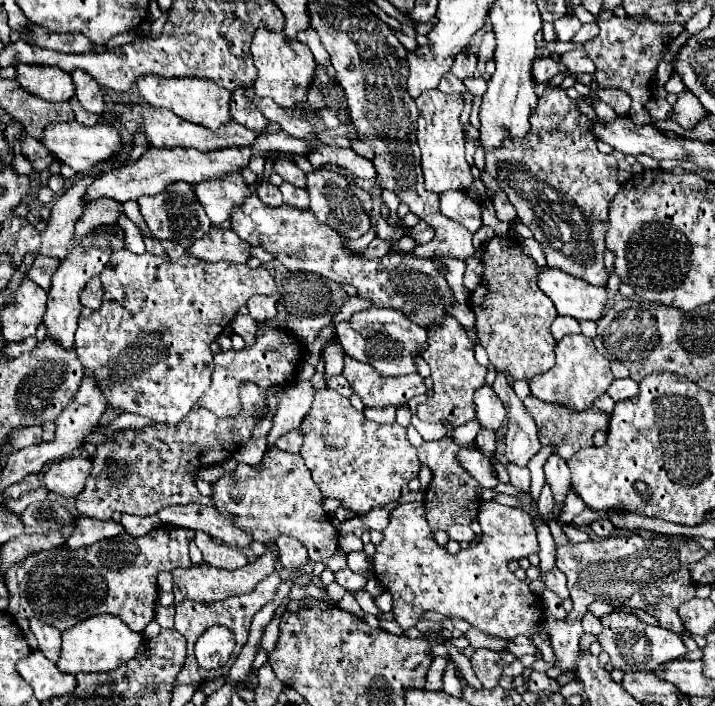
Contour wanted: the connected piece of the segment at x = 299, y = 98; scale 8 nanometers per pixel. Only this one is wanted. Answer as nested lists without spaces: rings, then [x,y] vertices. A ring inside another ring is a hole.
[[[260,28],[252,40],[252,56],[258,68],[258,76],[252,84],[254,94],[258,98],[270,96],[278,106],[290,108],[292,104],[304,104],[306,88],[314,76],[316,62],[310,48],[298,40],[288,40],[282,32],[272,32],[268,28]]]

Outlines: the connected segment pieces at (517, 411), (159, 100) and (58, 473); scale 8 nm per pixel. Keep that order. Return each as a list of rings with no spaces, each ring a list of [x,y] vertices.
[[[498,370],[496,380],[492,384],[496,394],[504,398],[508,406],[508,428],[506,428],[506,458],[518,466],[526,466],[528,460],[542,448],[536,436],[536,424],[532,416],[528,416],[528,410],[514,394],[512,386],[508,384],[506,372]]]
[[[142,76],[136,80],[138,94],[152,104],[154,108],[168,108],[176,116],[212,128],[216,130],[220,124],[226,124],[232,120],[230,116],[230,92],[224,92],[218,84],[212,84],[212,80],[192,80],[192,78],[180,78],[180,80],[164,80],[164,76]]]
[[[70,456],[60,462],[52,462],[44,470],[44,484],[48,490],[66,496],[76,498],[86,484],[86,478],[92,472],[92,460],[86,456]]]

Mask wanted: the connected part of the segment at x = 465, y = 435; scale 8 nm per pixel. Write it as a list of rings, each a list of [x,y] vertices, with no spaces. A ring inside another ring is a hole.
[[[470,420],[468,424],[458,426],[458,428],[452,432],[452,436],[454,436],[454,440],[456,440],[458,444],[466,444],[466,442],[474,442],[478,430],[480,430],[480,422],[478,422],[478,420]]]

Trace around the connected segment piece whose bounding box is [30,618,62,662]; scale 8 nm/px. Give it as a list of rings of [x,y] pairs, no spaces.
[[[36,618],[30,620],[30,630],[34,632],[36,640],[38,640],[38,648],[46,654],[46,658],[50,658],[52,662],[58,660],[60,656],[60,642],[62,642],[62,632],[54,626],[48,626]]]

